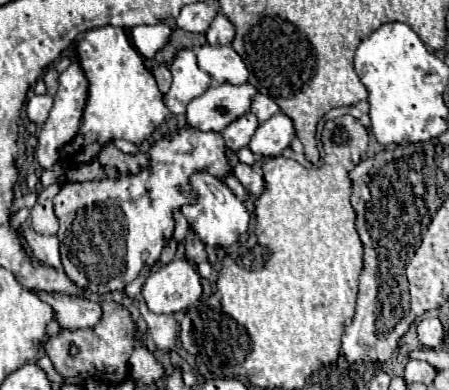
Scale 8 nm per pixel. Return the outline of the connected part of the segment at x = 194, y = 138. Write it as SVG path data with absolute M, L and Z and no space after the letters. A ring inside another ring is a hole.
M185 127L181 129L175 137L171 139L161 139L157 141L151 151L149 151L149 157L151 157L151 167L141 171L139 175L125 175L121 179L105 179L105 181L91 181L91 183L65 183L61 185L61 191L55 195L55 215L59 219L59 243L61 243L61 263L63 263L63 269L67 273L67 277L83 291L87 293L99 293L99 295L105 295L105 293L113 293L113 291L123 291L125 285L129 285L137 273L141 271L143 265L155 265L159 261L159 255L167 243L167 239L173 235L173 209L175 207L183 207L185 203L191 203L193 201L193 195L191 195L191 187L189 187L189 175L195 173L195 171L209 171L211 175L223 179L225 173L231 171L229 163L227 163L227 157L225 157L225 143L223 143L223 137L221 133L203 133L203 131L197 131L193 127ZM179 187L185 189L185 193L179 193Z

